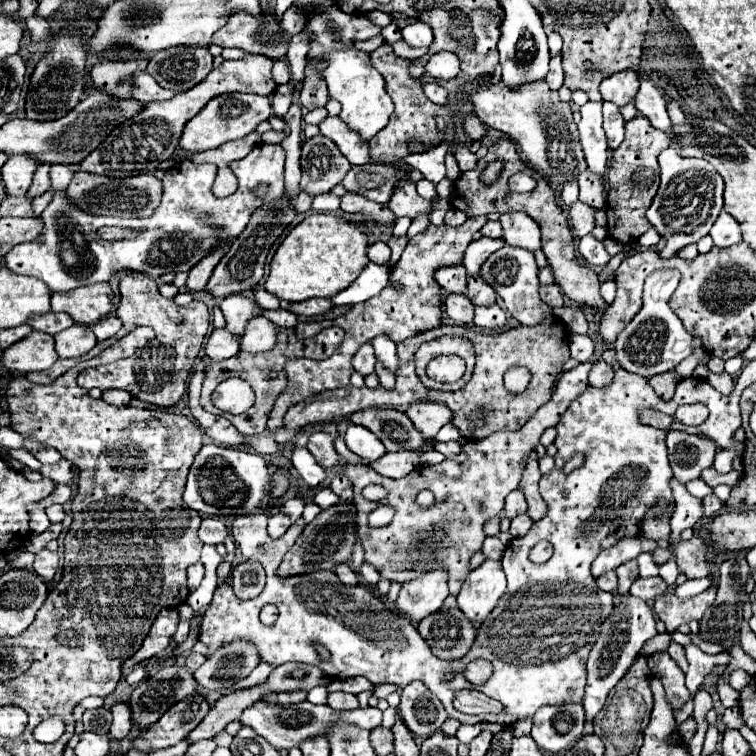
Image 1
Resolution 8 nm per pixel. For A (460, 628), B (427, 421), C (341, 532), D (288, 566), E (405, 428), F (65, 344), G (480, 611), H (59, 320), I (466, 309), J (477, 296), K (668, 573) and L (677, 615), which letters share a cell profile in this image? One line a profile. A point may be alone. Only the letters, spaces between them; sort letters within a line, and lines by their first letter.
A
B
C D
E
F
G
H
I
J
K
L

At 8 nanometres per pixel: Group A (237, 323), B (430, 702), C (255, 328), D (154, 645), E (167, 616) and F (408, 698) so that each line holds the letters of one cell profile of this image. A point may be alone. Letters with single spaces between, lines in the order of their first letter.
A
B F
C
D E

